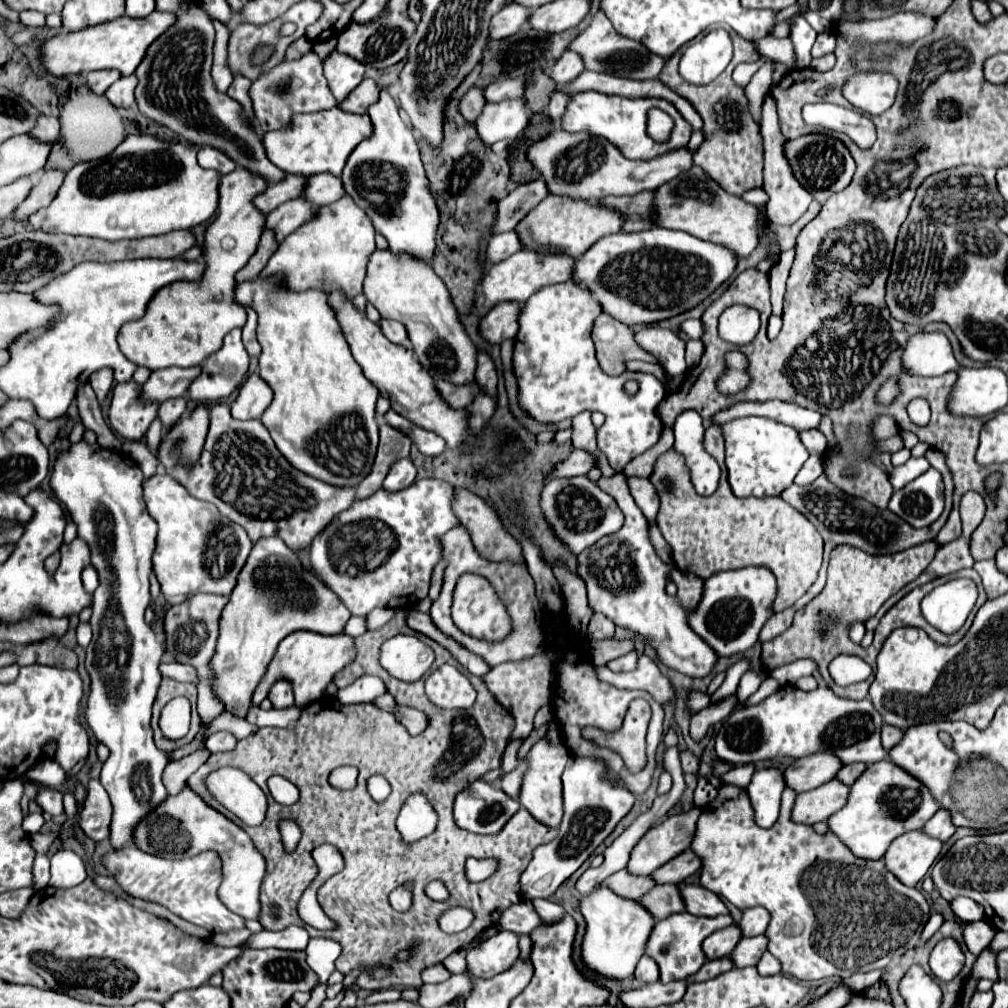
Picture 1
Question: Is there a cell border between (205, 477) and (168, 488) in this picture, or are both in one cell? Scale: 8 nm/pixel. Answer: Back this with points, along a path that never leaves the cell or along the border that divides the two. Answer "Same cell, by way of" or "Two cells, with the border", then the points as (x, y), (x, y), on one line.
Two cells, with the border (163, 471), (168, 476), (174, 478), (174, 480), (177, 480), (178, 484), (186, 488), (192, 496), (214, 504), (220, 511), (220, 514), (234, 524)

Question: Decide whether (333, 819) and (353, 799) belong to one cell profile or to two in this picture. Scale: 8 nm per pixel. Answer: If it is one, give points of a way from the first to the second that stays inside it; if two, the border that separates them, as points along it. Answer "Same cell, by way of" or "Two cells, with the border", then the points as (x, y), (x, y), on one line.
Same cell, by way of (334, 815)

